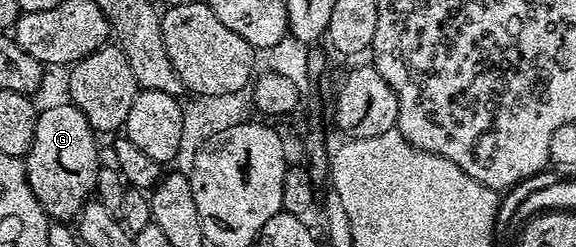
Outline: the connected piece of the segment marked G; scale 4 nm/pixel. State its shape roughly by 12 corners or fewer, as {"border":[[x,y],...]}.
{"border":[[75,104],[39,111],[24,159],[51,221],[73,221],[100,167]]}

